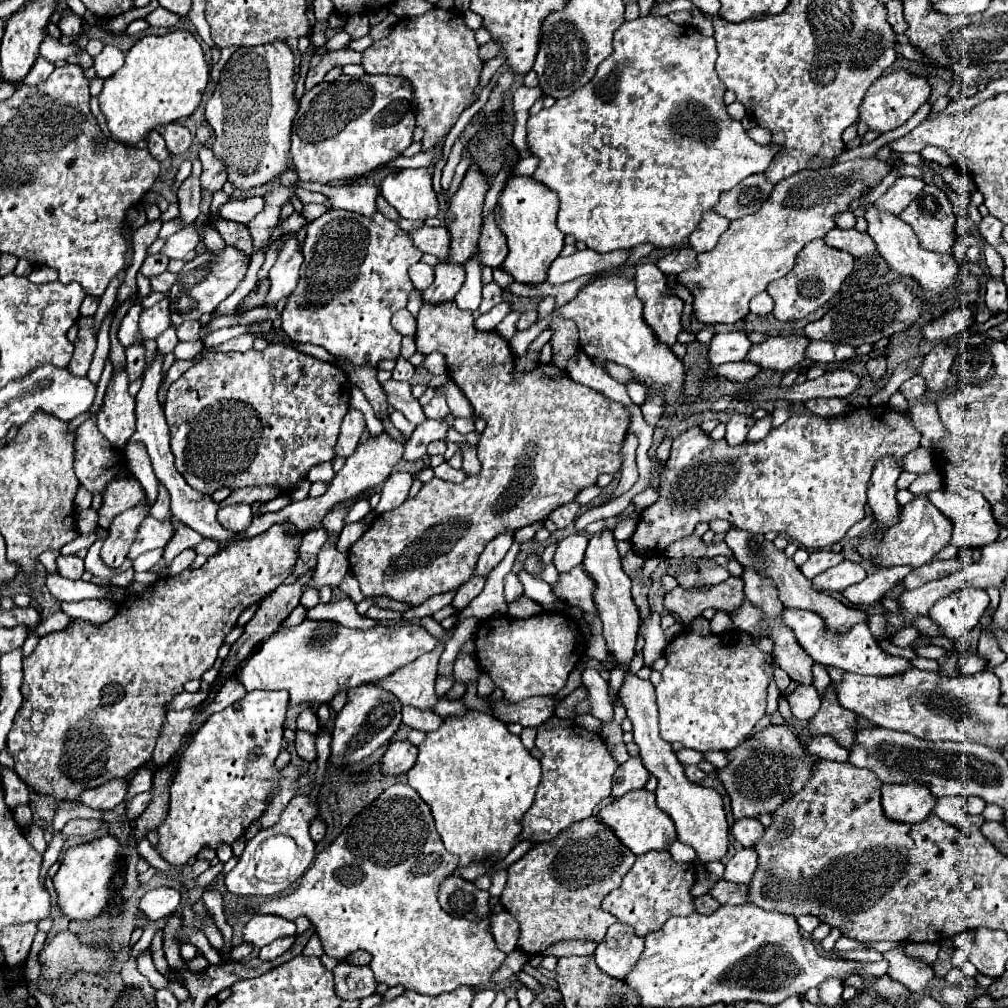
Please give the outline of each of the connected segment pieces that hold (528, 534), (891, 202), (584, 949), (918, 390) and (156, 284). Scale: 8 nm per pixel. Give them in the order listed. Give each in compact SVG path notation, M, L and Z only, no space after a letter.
M535 523L535 525L531 525L531 527L523 527L523 529L515 531L515 537L513 537L513 541L517 541L517 543L529 541L529 539L535 535L535 531L537 531L539 527L543 527L543 523Z
M899 177L885 195L881 195L877 199L877 207L881 211L889 211L893 215L899 215L911 199L915 199L919 195L919 191L925 187L925 183L917 177Z
M561 941L555 943L551 949L545 949L543 955L555 955L555 957L563 957L563 955L591 955L595 951L595 943L593 941Z
M913 375L911 379L907 379L903 385L901 385L901 393L905 395L905 399L909 401L909 399L919 399L923 393L925 393L925 381L923 381L923 377L919 377L919 375Z
M165 271L165 273L157 275L157 277L151 277L151 279L149 279L151 291L167 293L167 289L171 289L171 285L175 283L175 279L177 279L177 275L173 275L173 273L169 273L169 271Z

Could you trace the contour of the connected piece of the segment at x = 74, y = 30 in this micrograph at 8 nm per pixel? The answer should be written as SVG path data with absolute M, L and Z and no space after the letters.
M67 11L61 19L59 19L59 29L63 35L81 35L83 31L83 19L71 11Z

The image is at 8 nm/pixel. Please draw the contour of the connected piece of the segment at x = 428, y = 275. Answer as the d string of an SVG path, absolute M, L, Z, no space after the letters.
M415 263L409 267L409 277L413 281L413 287L417 291L423 291L433 283L433 267L425 263Z

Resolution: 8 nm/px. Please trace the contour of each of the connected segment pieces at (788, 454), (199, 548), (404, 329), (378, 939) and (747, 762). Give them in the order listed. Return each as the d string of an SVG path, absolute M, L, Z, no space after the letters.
M859 407L859 409L853 409L849 415L839 415L839 417L819 417L819 415L791 415L781 427L773 429L763 441L759 443L741 443L737 447L729 447L725 439L721 441L713 441L709 439L707 433L703 433L699 427L691 427L689 431L685 431L683 435L679 435L673 445L671 445L671 457L659 477L659 501L653 503L651 507L647 507L637 523L637 529L631 537L631 545L637 553L645 555L645 557L655 557L655 555L663 555L663 551L667 549L669 543L681 539L681 537L687 537L693 533L695 525L701 523L701 521L711 521L711 519L727 519L733 527L737 529L743 529L743 531L749 531L749 533L761 533L765 535L767 531L775 531L775 533L785 533L787 537L791 537L793 541L801 543L803 547L807 549L821 549L821 547L827 547L827 545L833 545L837 543L855 523L859 523L865 515L865 503L867 503L867 497L865 497L865 491L867 491L867 483L869 483L869 477L871 477L871 471L873 471L873 465L877 459L885 457L885 455L891 455L895 457L899 463L903 463L903 457L917 449L919 447L919 431L913 429L911 425L911 419L907 417L907 413L897 413L889 407Z
M203 539L203 541L201 541L199 545L195 545L193 549L195 549L195 553L203 553L203 555L213 557L213 555L219 553L219 543L217 543L217 541L211 541L211 539Z
M401 309L401 311L397 311L393 315L393 327L401 335L409 335L409 337L415 335L415 319L413 319L413 315L407 309Z
M395 783L355 815L347 829L315 857L301 877L301 885L291 895L257 903L249 911L253 915L279 915L287 921L295 921L301 915L307 917L315 927L315 935L321 939L325 955L345 961L345 955L365 949L373 955L369 967L375 979L389 987L403 985L421 995L441 995L461 985L483 987L491 981L507 955L497 949L489 931L489 919L481 919L479 923L461 921L449 917L439 907L439 885L457 865L459 859L445 849L427 803L409 785Z
M769 725L753 739L747 739L743 745L727 751L727 757L729 765L717 773L731 797L735 819L773 813L785 799L803 789L809 779L811 765L817 761L803 749L799 743L799 731L791 725Z

